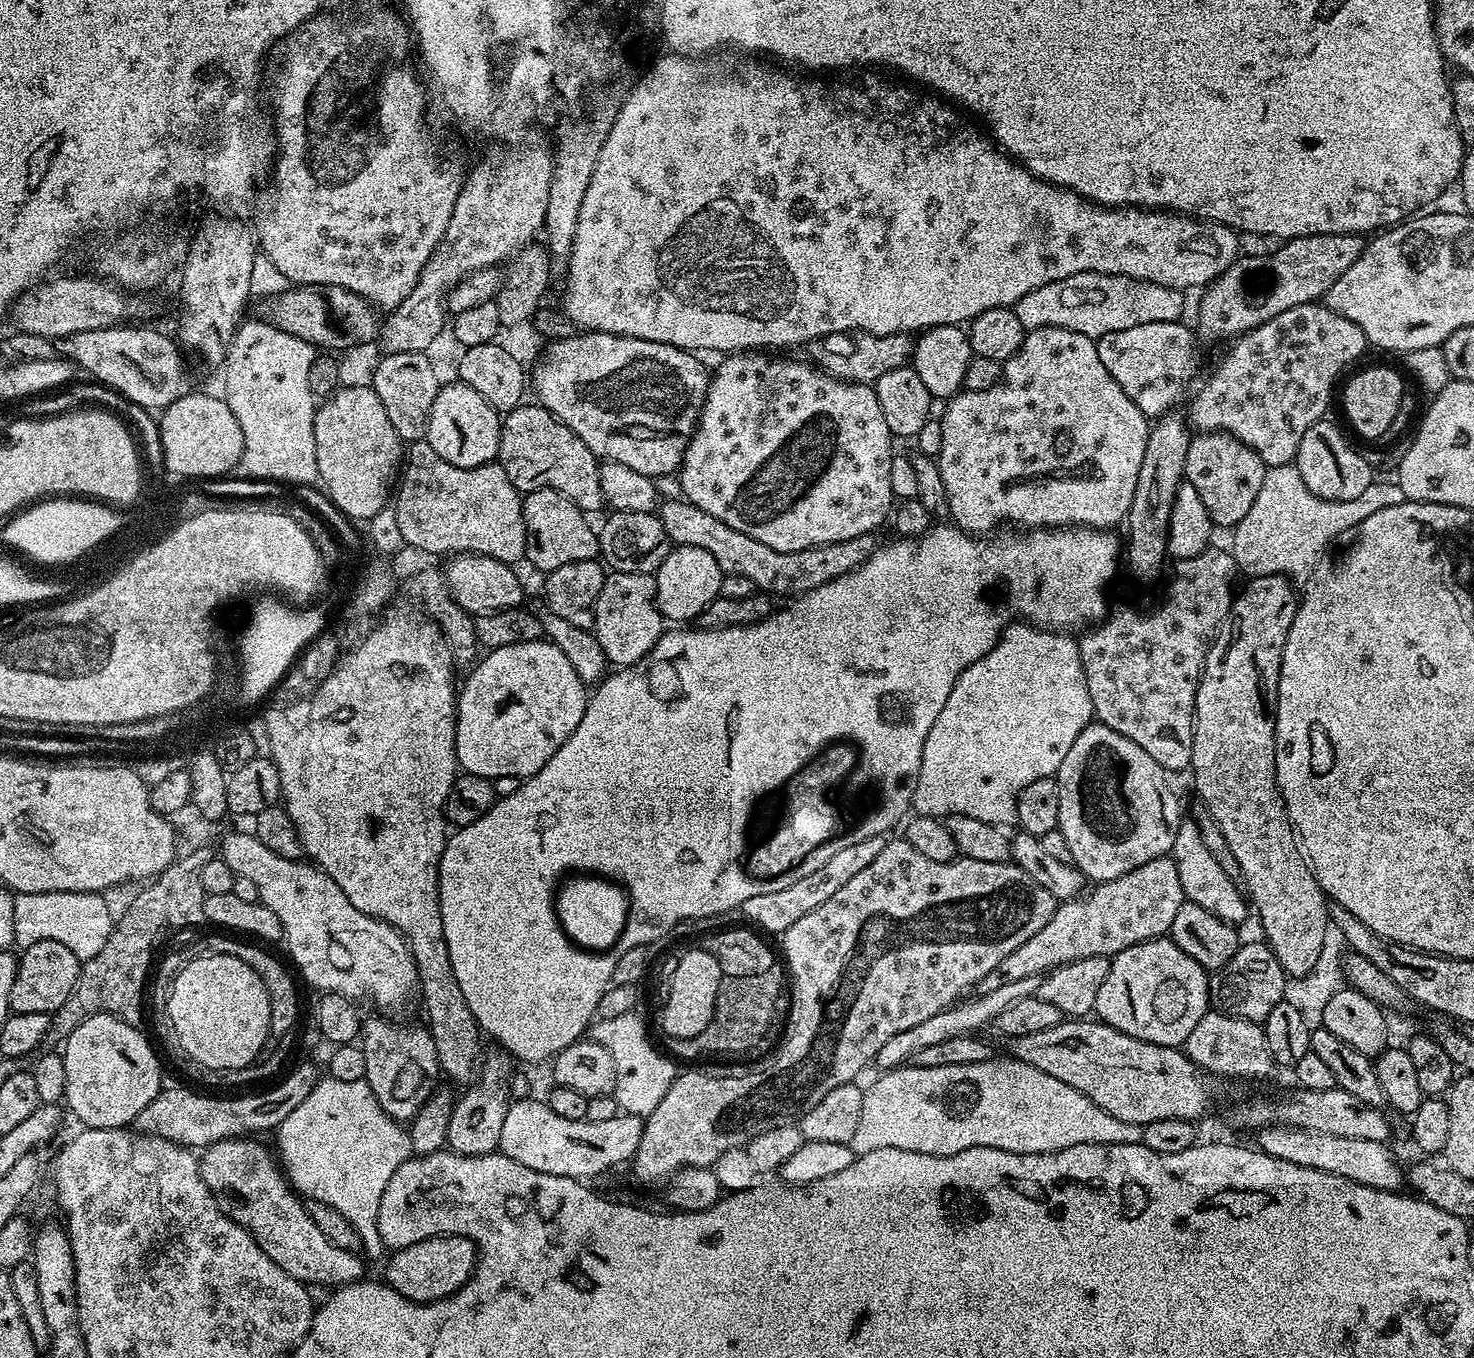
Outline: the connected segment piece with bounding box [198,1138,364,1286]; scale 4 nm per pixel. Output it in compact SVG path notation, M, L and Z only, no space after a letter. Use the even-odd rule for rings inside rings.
M244 1138L219 1140L217 1144L203 1149L198 1163L200 1177L209 1192L228 1199L227 1215L237 1222L245 1220L248 1233L255 1238L256 1245L263 1250L266 1258L286 1270L290 1278L305 1286L357 1283L364 1272L364 1264L359 1260L361 1257L328 1241L328 1236L322 1234L318 1226L314 1226L307 1207L294 1195L277 1165L274 1162L272 1165L267 1154L258 1145L247 1144L248 1142Z

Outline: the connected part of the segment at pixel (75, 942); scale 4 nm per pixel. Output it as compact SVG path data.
M21 892L14 900L19 939L24 939L24 942L53 940L66 946L66 950L73 952L77 960L90 960L105 946L113 930L114 916L108 913L108 904L104 899L103 895L89 892Z

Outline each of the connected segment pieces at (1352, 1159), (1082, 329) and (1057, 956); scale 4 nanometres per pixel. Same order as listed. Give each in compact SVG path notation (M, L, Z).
M1264 1126L1254 1141L1255 1147L1267 1156L1280 1158L1286 1162L1294 1162L1303 1168L1313 1168L1354 1180L1383 1192L1400 1192L1406 1184L1406 1176L1396 1165L1387 1143L1379 1144L1362 1138L1342 1138L1338 1134L1311 1132L1299 1126Z
M1083 272L1055 280L1026 294L1014 306L1025 331L1038 328L1064 328L1100 339L1110 332L1154 321L1179 321L1184 310L1185 293L1181 289L1130 278L1128 275L1106 275Z
M1171 855L1159 856L1113 880L1101 880L1091 885L1088 893L1073 895L1057 903L1054 914L1034 938L1026 938L1018 950L1010 950L978 985L979 995L985 996L1014 982L1036 980L1058 966L1082 958L1114 957L1122 950L1147 940L1167 937L1172 931L1178 906L1186 903L1182 882Z

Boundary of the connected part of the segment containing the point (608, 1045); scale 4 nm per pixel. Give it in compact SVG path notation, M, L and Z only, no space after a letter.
M633 1010L622 1014L621 1017L594 1022L589 1025L588 1036L614 1058L616 1082L612 1095L617 1107L627 1115L647 1118L655 1106L658 1106L658 1102L662 1102L666 1090L670 1090L672 1081L678 1075L678 1068L671 1064L673 1061L667 1055L664 1057L648 1041L648 1028L638 1013L639 1011Z

